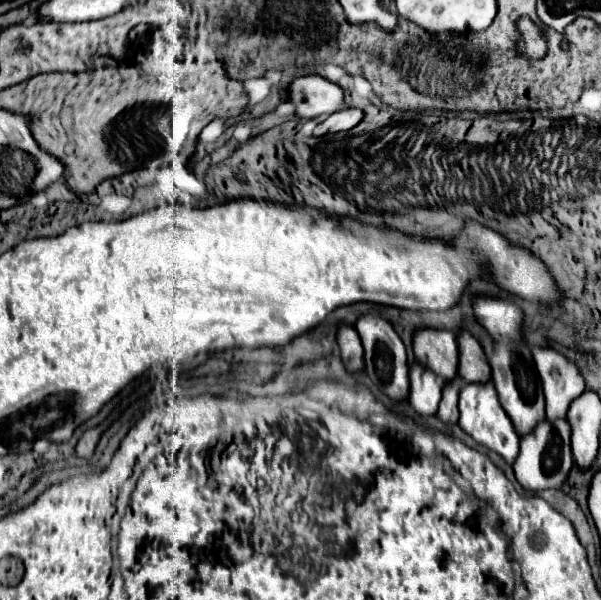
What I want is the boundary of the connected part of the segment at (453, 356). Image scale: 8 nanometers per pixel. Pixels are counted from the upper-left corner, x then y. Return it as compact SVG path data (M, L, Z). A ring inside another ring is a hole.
M418 328L412 336L414 356L420 364L432 368L442 380L454 378L458 362L458 344L452 330Z

